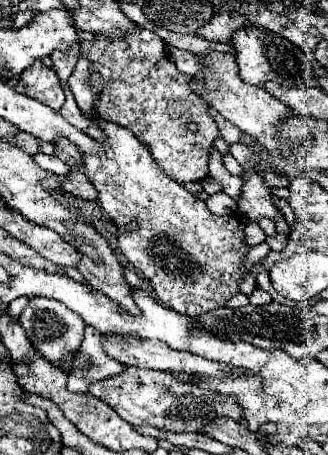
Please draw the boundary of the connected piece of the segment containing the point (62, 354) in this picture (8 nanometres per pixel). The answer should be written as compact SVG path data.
M36 296L30 300L30 304L22 310L20 314L20 322L26 330L28 340L32 342L32 346L48 360L48 362L62 362L66 358L66 354L72 354L80 348L82 344L82 336L84 336L84 320L74 314L72 310L68 310L62 302L52 300L52 298L42 298Z

